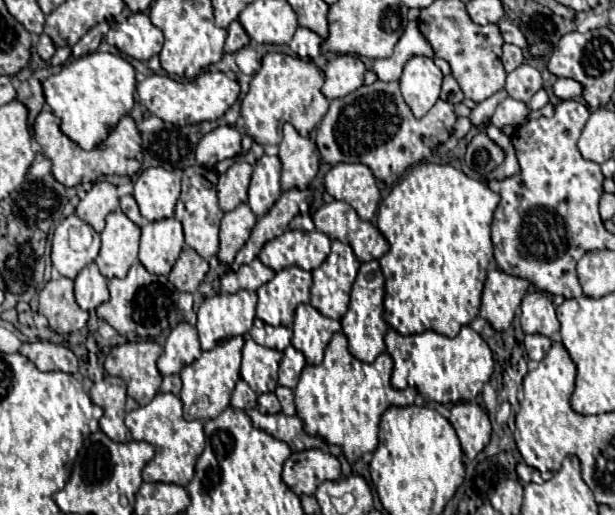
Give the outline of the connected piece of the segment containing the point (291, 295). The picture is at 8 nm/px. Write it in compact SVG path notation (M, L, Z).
M285 267L269 283L257 289L257 317L269 325L293 325L299 303L309 303L311 273L301 267Z

